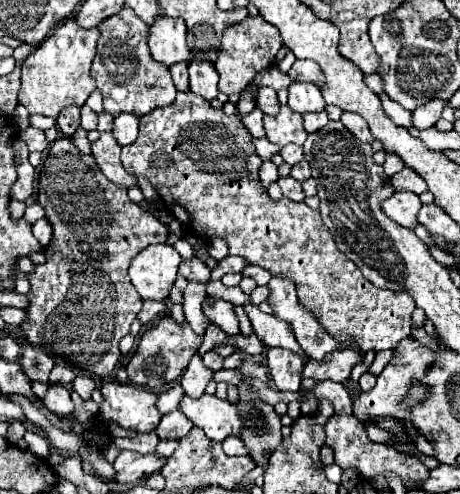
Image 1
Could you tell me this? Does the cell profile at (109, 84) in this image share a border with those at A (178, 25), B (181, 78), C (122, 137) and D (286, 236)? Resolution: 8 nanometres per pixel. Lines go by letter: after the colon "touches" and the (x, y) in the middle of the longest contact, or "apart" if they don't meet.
A: touches (150, 50)
B: touches (172, 79)
C: touches (127, 112)
D: touches (160, 105)

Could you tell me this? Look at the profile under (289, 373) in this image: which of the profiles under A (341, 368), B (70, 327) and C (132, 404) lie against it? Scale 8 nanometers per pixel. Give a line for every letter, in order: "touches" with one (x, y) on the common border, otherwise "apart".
A: touches (301, 371)
B: apart
C: apart

